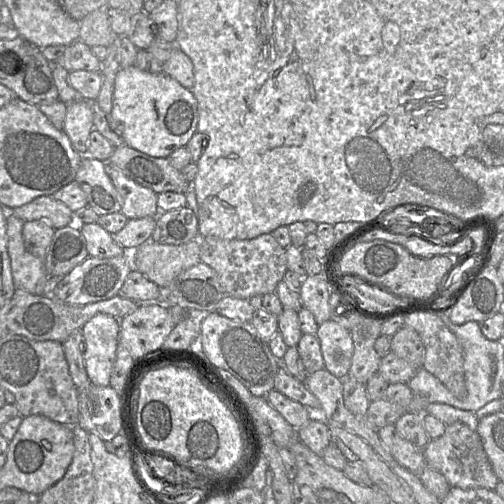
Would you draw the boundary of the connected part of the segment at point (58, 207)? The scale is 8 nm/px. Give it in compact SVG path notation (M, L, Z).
M52 195L40 196L33 201L12 209L14 215L24 222L45 220L54 229L59 229L75 223L75 213L63 202Z

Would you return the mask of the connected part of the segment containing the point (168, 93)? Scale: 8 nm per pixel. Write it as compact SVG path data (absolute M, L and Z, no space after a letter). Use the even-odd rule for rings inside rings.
M132 65L120 68L115 75L111 117L117 123L127 146L152 157L167 158L176 149L186 146L197 131L197 100L190 89L167 74L150 73Z

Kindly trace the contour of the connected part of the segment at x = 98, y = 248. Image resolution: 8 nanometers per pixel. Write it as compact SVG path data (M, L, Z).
M88 223L80 226L86 242L86 248L91 257L112 258L124 254L124 248L117 244L113 235L103 229L98 223Z

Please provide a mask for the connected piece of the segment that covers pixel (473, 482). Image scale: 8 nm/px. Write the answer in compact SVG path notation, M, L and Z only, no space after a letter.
M462 422L447 425L442 436L429 441L423 449L423 454L426 465L440 472L451 487L494 490L499 482L484 450L479 434L476 431L472 431Z

